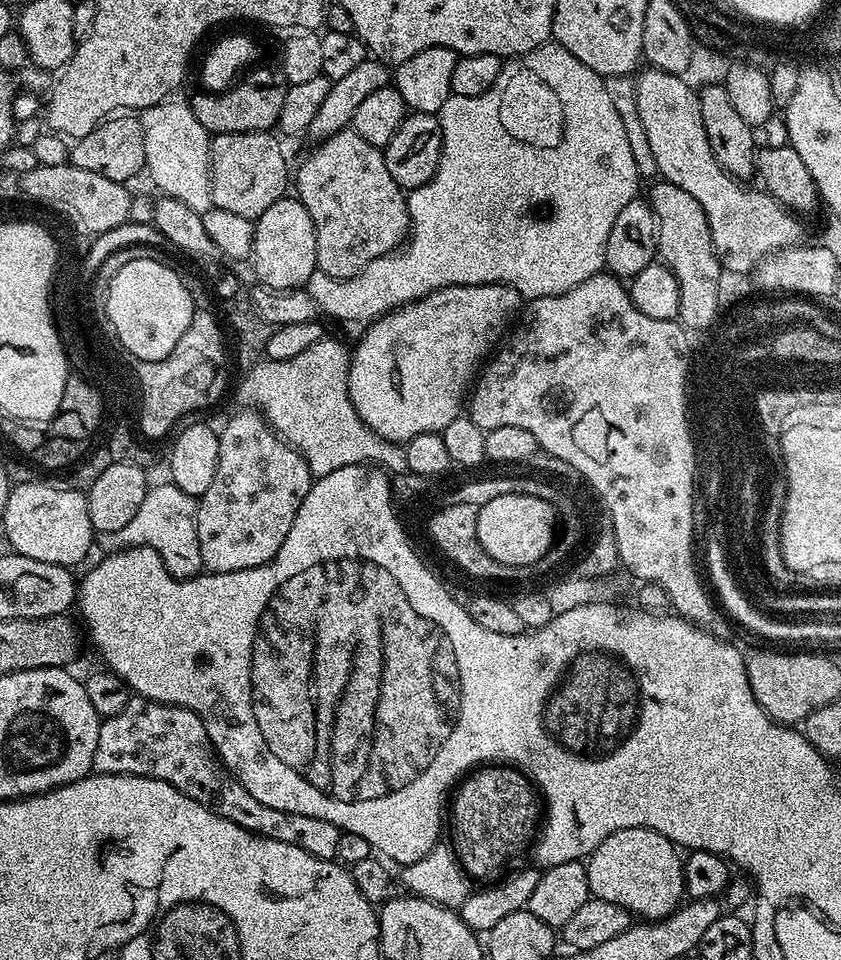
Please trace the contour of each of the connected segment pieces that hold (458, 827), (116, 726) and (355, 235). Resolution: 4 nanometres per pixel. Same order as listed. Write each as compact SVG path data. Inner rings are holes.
M496 762L491 766L477 767L471 774L465 775L455 792L451 800L456 859L473 881L491 881L501 875L500 867L507 862L508 856L518 855L528 843L528 847L533 843L542 820L537 789L521 769Z
M129 698L126 706L118 714L101 719L98 730L98 746L94 750L92 772L96 774L130 774L145 776L166 782L174 786L186 798L194 798L202 806L206 806L214 814L234 822L253 832L255 836L265 836L274 842L290 842L290 846L298 846L298 850L306 850L306 854L314 854L314 858L336 860L338 857L338 838L341 829L334 827L322 818L310 818L306 814L294 814L286 810L274 810L274 806L266 806L266 802L258 802L250 790L241 786L239 780L228 771L220 761L216 748L206 734L206 726L198 714L178 704L163 704L143 698Z
M345 130L326 137L294 172L295 195L310 210L316 231L316 266L330 278L345 280L374 258L395 252L410 235L408 197L390 178L384 153L358 133Z

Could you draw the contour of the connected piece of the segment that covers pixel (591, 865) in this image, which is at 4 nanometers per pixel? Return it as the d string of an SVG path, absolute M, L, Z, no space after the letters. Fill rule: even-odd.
M649 828L618 830L587 857L588 891L597 900L622 906L633 917L648 922L663 920L680 907L686 896L684 860L679 854L677 845Z

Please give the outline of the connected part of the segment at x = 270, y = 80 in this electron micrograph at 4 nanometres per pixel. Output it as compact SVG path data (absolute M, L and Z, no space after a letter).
M279 66L258 67L253 67L243 79L232 84L227 91L197 90L198 92L190 97L194 118L202 122L206 131L210 134L234 134L235 132L267 132L276 128L278 114L282 114L282 101L286 99L288 79Z

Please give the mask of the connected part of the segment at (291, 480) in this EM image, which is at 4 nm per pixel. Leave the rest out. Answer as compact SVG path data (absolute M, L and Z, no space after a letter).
M244 410L248 412L236 412L228 421L225 422L224 428L219 429L220 441L218 442L218 470L214 474L214 482L210 482L210 487L206 494L199 497L196 505L196 529L198 530L198 546L202 550L202 562L204 563L203 571L211 574L213 572L233 572L234 570L250 570L270 562L278 554L282 542L286 542L286 534L290 534L290 526L294 526L294 518L298 518L298 510L306 498L308 491L312 489L314 475L308 468L307 461L301 452L281 439L273 431L271 425L264 419L260 412L256 410Z

